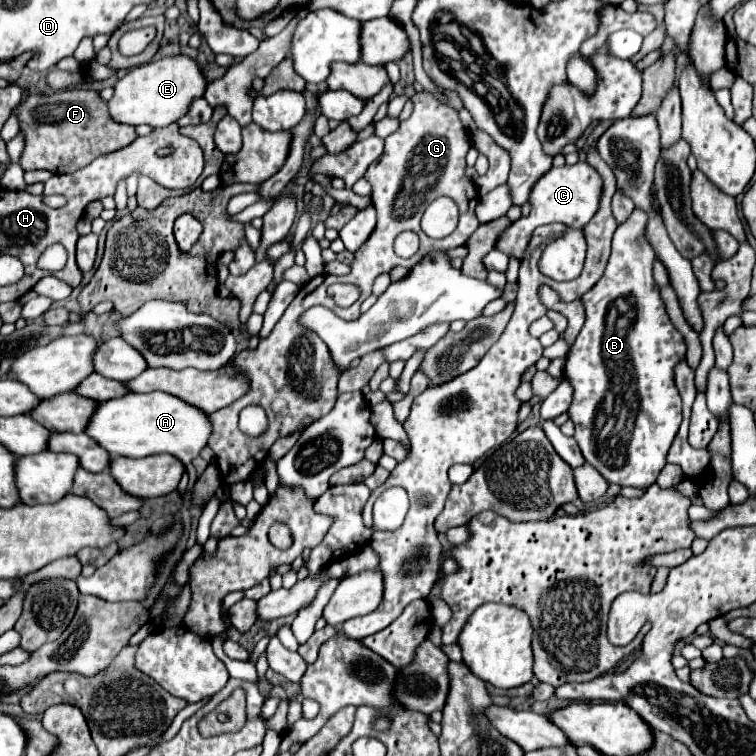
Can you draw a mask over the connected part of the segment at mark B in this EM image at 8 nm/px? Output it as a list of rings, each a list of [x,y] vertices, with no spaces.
[[[633,209],[625,223],[613,235],[613,251],[601,281],[581,297],[585,303],[587,319],[577,341],[567,353],[565,375],[571,381],[575,395],[569,407],[569,417],[575,423],[575,441],[585,457],[609,483],[621,487],[649,487],[655,483],[663,469],[665,455],[681,425],[681,397],[673,381],[677,361],[685,359],[687,345],[683,335],[671,323],[659,287],[653,281],[655,253],[645,241],[645,225],[649,217],[643,209]]]

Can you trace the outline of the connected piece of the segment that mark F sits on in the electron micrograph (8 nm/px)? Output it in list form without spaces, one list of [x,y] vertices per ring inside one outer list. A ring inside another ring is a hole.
[[[65,89],[43,97],[31,95],[17,113],[25,133],[25,151],[21,155],[21,167],[25,171],[45,169],[51,173],[73,173],[101,155],[131,145],[139,137],[133,125],[113,121],[107,101],[91,89]]]

